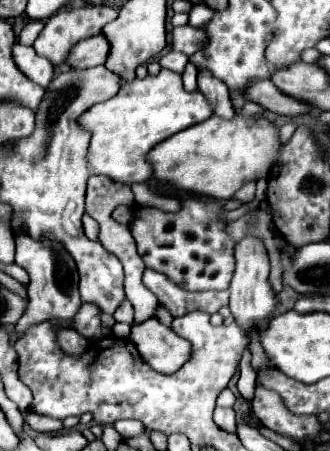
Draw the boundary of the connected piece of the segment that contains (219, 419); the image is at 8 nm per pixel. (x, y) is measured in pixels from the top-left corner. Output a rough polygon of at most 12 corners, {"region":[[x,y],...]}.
{"region":[[216,407],[214,423],[236,433],[236,413],[234,409]]}

